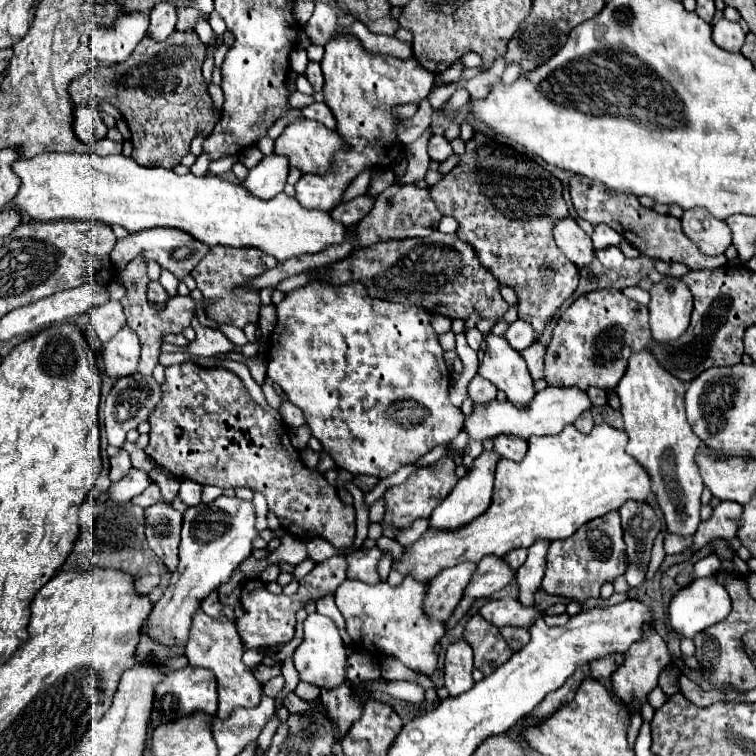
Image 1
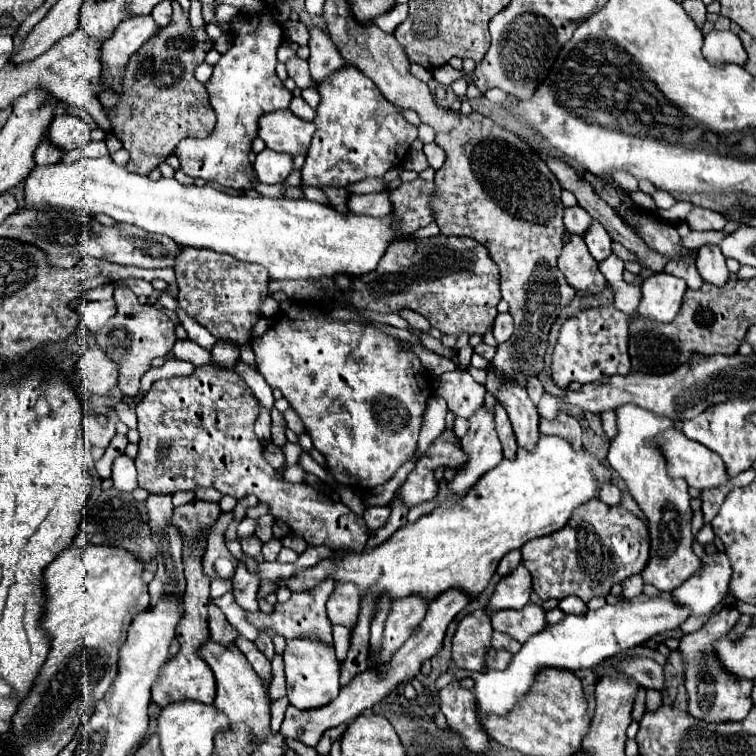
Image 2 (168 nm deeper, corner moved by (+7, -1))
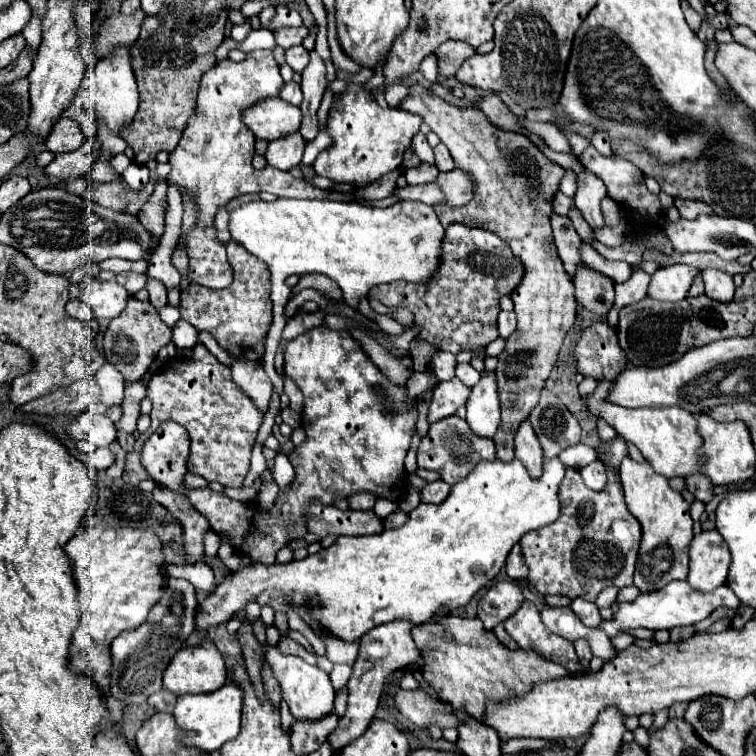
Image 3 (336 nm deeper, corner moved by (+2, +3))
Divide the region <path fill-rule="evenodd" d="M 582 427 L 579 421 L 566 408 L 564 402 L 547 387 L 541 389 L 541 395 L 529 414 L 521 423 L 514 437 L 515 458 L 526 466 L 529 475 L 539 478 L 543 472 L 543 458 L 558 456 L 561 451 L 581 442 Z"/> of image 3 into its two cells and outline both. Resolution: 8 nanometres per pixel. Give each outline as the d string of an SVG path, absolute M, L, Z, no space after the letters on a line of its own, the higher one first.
M547 387L529 414L533 431L541 443L543 458L558 456L561 451L581 442L582 427L564 402Z
M530 418L521 423L514 437L515 458L526 466L529 475L539 478L543 472L543 450L533 431Z

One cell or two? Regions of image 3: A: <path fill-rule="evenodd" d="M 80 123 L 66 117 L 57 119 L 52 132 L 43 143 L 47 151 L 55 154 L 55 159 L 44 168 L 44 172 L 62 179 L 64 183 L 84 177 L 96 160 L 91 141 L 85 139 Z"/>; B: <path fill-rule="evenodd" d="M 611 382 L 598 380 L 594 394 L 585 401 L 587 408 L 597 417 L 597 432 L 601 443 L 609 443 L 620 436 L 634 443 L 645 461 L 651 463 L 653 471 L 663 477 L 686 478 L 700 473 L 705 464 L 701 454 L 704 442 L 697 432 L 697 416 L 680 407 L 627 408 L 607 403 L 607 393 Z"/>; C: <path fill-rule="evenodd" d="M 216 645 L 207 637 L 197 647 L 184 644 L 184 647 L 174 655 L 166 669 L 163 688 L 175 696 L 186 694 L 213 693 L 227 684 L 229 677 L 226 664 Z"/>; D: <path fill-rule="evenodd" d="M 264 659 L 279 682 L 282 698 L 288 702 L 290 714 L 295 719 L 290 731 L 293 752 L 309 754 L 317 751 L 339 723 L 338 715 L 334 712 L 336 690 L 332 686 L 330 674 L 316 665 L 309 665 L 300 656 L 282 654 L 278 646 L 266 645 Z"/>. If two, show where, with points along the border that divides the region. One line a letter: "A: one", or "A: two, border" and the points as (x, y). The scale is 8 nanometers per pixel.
A: two, border (86, 139), (74, 149), (55, 154)
B: two, border (597, 418), (603, 418), (618, 435)
C: one
D: two, border (333, 712), (315, 720), (295, 720)

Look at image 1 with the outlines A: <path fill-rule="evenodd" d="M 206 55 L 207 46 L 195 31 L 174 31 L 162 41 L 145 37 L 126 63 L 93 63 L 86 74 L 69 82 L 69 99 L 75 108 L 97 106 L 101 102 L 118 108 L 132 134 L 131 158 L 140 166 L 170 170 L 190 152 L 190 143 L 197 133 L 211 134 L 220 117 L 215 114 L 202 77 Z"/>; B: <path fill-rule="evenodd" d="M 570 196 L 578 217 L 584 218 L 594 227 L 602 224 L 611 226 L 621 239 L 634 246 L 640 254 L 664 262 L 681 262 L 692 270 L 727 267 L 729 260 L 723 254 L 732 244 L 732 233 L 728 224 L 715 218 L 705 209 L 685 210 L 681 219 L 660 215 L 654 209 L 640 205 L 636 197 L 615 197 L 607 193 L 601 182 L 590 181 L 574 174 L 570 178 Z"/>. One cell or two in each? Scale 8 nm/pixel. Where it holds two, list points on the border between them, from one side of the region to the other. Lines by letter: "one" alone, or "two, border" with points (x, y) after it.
A: one
B: two, border (681, 219), (680, 226), (682, 232), (701, 251), (708, 255), (722, 253)

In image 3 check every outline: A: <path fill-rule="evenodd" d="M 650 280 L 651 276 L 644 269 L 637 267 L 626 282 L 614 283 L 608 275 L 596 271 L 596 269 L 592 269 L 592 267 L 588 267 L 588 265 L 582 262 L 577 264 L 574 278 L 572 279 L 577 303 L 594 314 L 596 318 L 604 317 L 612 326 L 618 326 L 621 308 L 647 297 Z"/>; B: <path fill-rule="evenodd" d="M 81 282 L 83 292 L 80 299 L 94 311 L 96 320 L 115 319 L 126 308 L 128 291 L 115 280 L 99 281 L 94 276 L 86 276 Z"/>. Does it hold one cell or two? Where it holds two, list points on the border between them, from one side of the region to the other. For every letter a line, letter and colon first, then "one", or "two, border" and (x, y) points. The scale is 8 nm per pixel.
A: two, border (615, 283), (613, 303), (605, 316)
B: one

